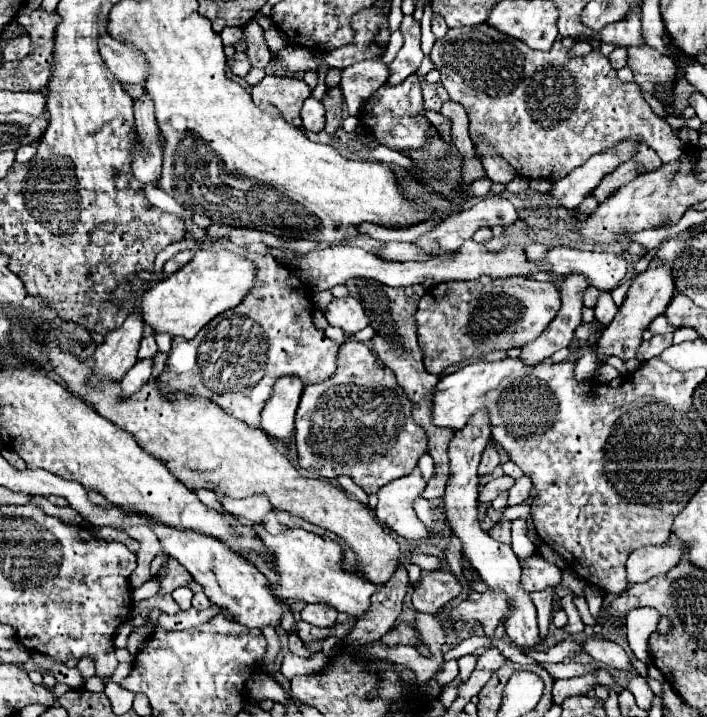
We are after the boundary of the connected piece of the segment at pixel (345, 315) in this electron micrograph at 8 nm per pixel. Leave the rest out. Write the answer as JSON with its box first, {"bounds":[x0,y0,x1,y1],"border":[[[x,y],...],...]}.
{"bounds":[324,298,370,334],"border":[[[334,298],[326,308],[324,308],[324,316],[332,326],[342,328],[346,334],[356,334],[358,330],[366,328],[370,324],[362,304],[352,298]]]}

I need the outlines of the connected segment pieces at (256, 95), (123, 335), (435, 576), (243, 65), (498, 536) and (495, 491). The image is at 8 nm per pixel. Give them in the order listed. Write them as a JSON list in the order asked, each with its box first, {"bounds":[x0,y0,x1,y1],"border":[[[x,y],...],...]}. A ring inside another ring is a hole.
[{"bounds":[252,76,310,128],"border":[[[266,76],[260,84],[252,86],[252,98],[260,108],[264,106],[278,108],[280,116],[284,116],[288,124],[294,124],[298,128],[302,126],[300,108],[308,96],[310,96],[308,84],[296,78]]]},{"bounds":[90,310,142,384],"border":[[[134,310],[118,330],[104,336],[104,344],[100,344],[92,356],[94,376],[90,378],[90,384],[98,384],[102,378],[124,378],[124,372],[128,372],[138,360],[136,352],[142,340],[142,328],[142,316],[138,310]]]},{"bounds":[412,572,462,614],"border":[[[426,572],[412,592],[412,606],[418,612],[436,614],[440,606],[454,600],[462,592],[460,580],[452,572]]]},{"bounds":[228,52,250,76],"border":[[[236,52],[234,58],[228,62],[228,68],[232,70],[232,74],[236,76],[246,76],[248,70],[250,70],[250,62],[248,62],[248,56],[244,52]]]},{"bounds":[488,522,512,544],"border":[[[498,522],[494,524],[494,528],[488,532],[494,540],[500,540],[502,544],[510,544],[512,538],[510,538],[510,528],[512,528],[512,522]]]},{"bounds":[478,476,514,504],"border":[[[498,476],[498,478],[492,478],[492,480],[482,488],[482,492],[478,494],[478,500],[484,502],[484,504],[488,504],[488,502],[492,502],[500,492],[510,490],[512,484],[514,484],[514,480],[512,480],[510,476]]]}]

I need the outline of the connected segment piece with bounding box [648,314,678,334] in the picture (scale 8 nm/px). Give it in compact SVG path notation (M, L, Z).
M662 314L662 316L658 316L658 318L650 324L648 330L654 332L654 334L668 334L668 332L676 332L678 328L676 328L676 326L670 326L670 324L666 322L666 316Z

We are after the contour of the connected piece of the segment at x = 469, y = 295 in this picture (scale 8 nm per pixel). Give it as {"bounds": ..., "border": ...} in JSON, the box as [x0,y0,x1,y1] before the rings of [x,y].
{"bounds":[414,276,560,376],"border":[[[482,276],[474,282],[438,284],[420,298],[414,316],[424,366],[430,374],[438,376],[444,368],[470,356],[488,354],[492,350],[520,348],[526,342],[538,338],[558,310],[560,292],[550,282],[538,282],[520,276],[506,280]]]}

